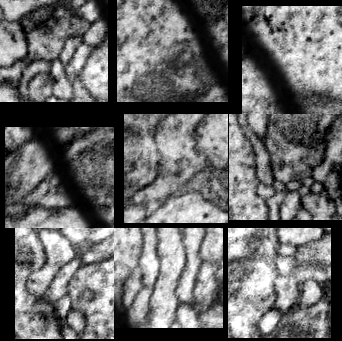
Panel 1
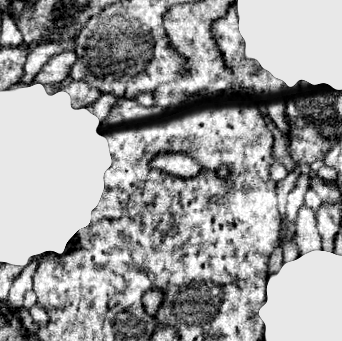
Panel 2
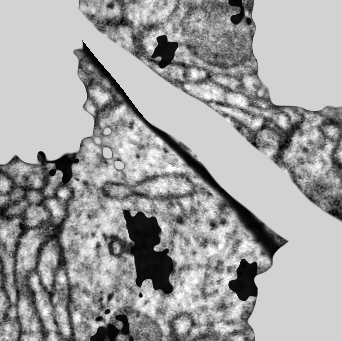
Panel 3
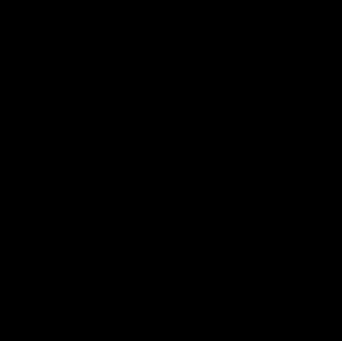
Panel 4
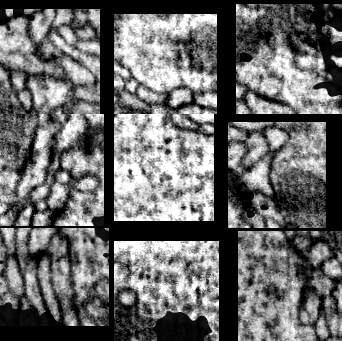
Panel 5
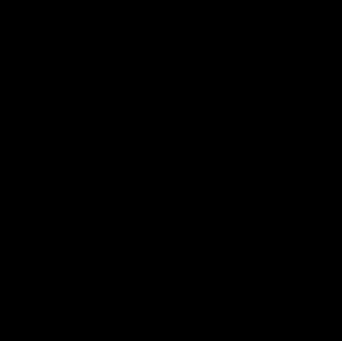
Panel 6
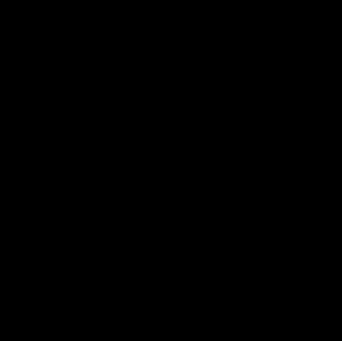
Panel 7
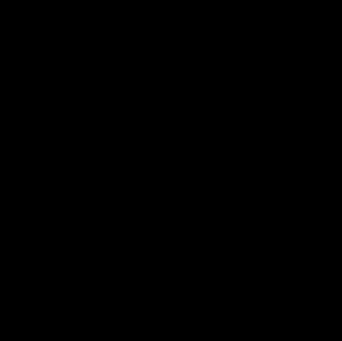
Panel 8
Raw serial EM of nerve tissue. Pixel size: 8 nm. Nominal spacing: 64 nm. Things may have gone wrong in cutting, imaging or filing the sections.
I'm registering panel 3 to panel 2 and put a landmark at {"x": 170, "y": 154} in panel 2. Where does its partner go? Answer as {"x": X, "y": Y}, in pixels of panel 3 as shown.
{"x": 168, "y": 180}

